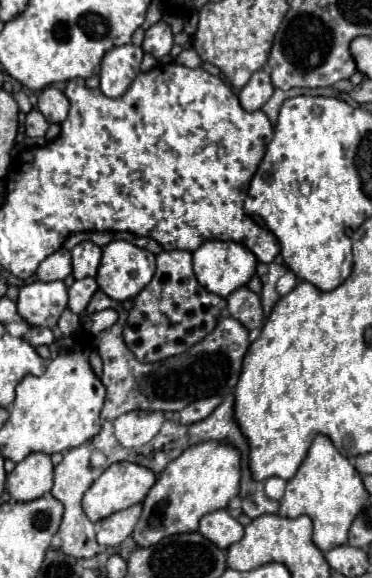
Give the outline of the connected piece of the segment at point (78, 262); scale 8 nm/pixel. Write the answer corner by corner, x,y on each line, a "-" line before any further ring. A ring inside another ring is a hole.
80,242
72,250
72,275
76,280
86,278
86,276
96,276
98,266
100,266
102,250
94,242

